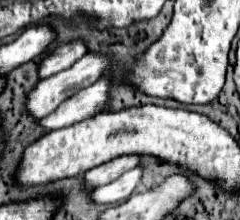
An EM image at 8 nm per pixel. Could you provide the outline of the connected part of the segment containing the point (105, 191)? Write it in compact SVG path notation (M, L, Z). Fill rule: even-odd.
M134 167L130 171L126 171L118 181L114 183L108 183L104 187L96 187L94 189L94 203L118 203L118 201L124 201L132 195L132 191L140 185L140 179L142 179L142 171L144 167Z

